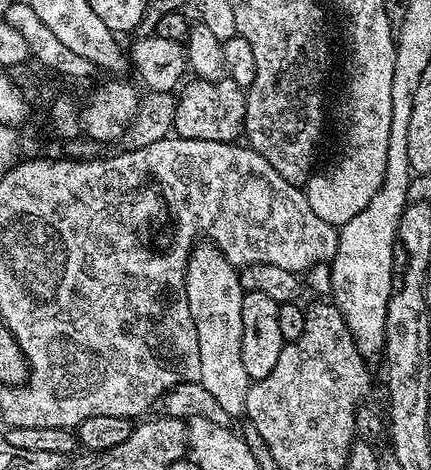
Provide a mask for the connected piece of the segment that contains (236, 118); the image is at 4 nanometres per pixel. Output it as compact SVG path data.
M188 79L177 92L174 135L186 140L238 141L243 132L246 101L246 91L232 80Z

